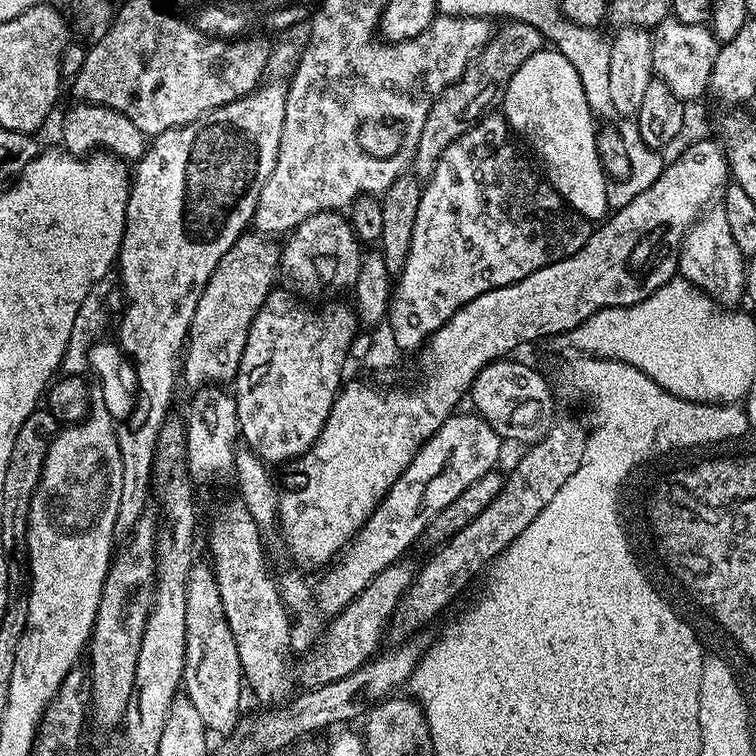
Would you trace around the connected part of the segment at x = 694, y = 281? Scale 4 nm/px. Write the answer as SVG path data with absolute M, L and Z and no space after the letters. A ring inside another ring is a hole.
M712 206L689 228L680 248L679 275L720 306L736 306L746 296L746 258L730 235L723 207Z

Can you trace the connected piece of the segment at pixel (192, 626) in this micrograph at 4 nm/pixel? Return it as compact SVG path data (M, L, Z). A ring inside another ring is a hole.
M200 562L193 563L190 570L190 582L186 582L186 662L184 663L184 682L182 685L183 695L190 698L190 702L194 702L194 710L198 710L202 722L208 727L209 733L216 734L216 732L224 732L223 734L230 734L236 729L236 721L241 719L242 712L240 712L240 684L242 688L242 681L244 680L244 671L240 665L238 658L238 646L234 642L234 634L230 630L230 626L224 617L222 610L222 594L218 594L218 582L216 581L216 573L207 563L200 564Z

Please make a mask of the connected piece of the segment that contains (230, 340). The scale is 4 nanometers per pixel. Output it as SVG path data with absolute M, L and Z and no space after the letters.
M263 234L239 236L230 250L222 254L214 274L198 298L188 343L182 356L182 380L192 390L205 386L224 386L235 381L246 350L246 340L258 310L274 290L280 272L281 245Z

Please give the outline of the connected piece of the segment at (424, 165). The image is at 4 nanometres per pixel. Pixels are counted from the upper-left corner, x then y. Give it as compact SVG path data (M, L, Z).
M511 20L501 23L501 28L488 41L488 45L476 55L476 59L469 64L460 79L455 84L451 84L446 91L436 99L436 102L430 114L426 118L426 126L422 126L422 138L418 138L418 150L414 161L414 172L421 181L427 182L434 174L438 166L438 160L442 158L444 151L448 146L454 143L460 136L469 132L474 124L477 124L483 116L489 115L495 106L503 105L504 95L506 94L506 86L510 86L510 78L514 78L514 70L518 70L518 66L522 66L522 62L526 62L526 58L530 58L530 54L539 52L545 47L546 41L541 36L539 30L534 25L527 24L520 20Z

